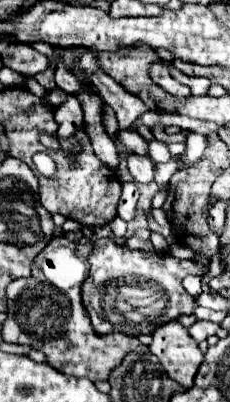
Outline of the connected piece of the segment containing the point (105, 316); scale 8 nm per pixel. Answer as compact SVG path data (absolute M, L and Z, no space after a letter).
M96 239L94 251L88 257L88 263L90 263L90 273L88 273L88 279L84 281L84 287L82 287L82 301L90 313L94 331L100 335L122 329L120 325L124 325L124 323L120 323L120 319L114 319L122 313L120 301L116 301L120 297L114 295L114 293L120 295L118 287L148 287L148 291L156 291L156 289L164 291L168 305L166 305L164 313L160 313L160 323L172 321L180 315L188 315L192 311L192 307L196 307L190 301L190 295L186 293L186 289L182 287L182 279L186 275L200 275L202 273L202 269L198 269L198 265L194 265L192 261L182 261L182 259L170 257L166 253L164 255L148 255L144 251L132 251L128 247L116 245L114 239Z

